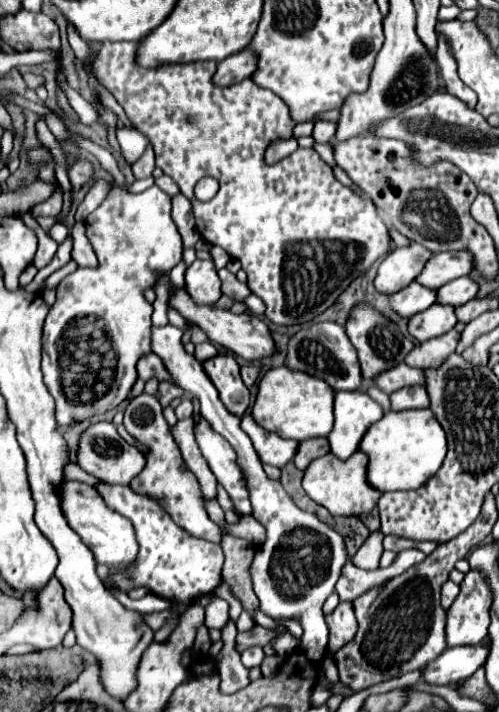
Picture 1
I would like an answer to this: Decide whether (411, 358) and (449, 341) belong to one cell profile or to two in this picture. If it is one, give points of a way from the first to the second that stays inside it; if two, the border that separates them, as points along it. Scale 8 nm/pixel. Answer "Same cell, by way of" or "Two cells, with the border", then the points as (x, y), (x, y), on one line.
Same cell, by way of (430, 349)

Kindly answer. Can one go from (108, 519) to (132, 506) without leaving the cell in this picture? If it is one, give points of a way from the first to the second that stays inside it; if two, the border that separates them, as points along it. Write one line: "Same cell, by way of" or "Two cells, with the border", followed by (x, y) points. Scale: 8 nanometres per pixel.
Two cells, with the border (95, 487), (104, 498), (108, 507), (115, 509), (120, 515), (127, 517), (134, 524), (139, 548)

